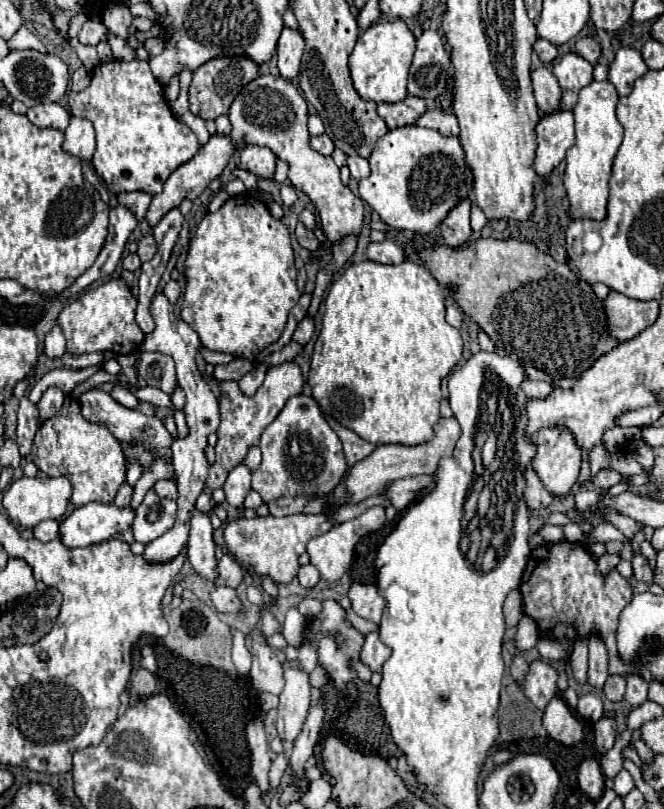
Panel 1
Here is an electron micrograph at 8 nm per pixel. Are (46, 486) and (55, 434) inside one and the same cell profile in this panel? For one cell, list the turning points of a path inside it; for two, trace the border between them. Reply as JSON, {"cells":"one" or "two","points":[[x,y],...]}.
{"cells":"two","points":[[40,475],[45,475],[48,477],[66,476],[70,480],[72,486],[70,502]]}

